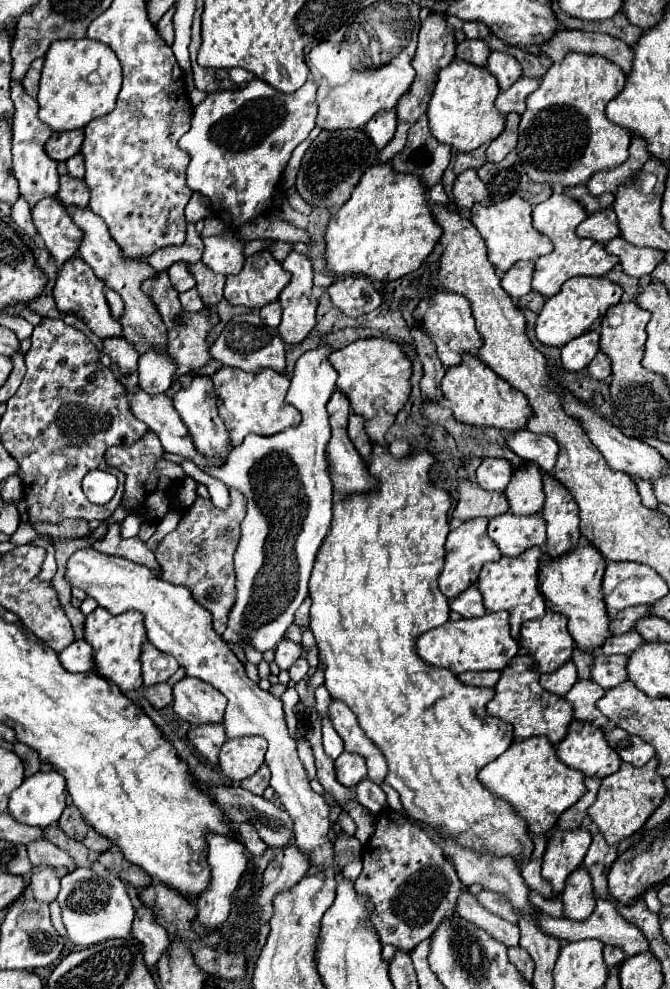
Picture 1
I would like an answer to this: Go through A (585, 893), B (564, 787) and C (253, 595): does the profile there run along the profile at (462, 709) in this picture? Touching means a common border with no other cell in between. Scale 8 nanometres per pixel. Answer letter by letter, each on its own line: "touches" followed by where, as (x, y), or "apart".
A: apart
B: touches (499, 796)
C: touches (319, 546)

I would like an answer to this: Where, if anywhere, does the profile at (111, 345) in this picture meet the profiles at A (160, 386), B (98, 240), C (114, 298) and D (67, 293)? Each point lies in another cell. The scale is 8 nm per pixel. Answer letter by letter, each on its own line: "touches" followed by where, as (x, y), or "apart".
A: touches (137, 363)
B: touches (131, 345)
C: apart
D: touches (111, 338)

